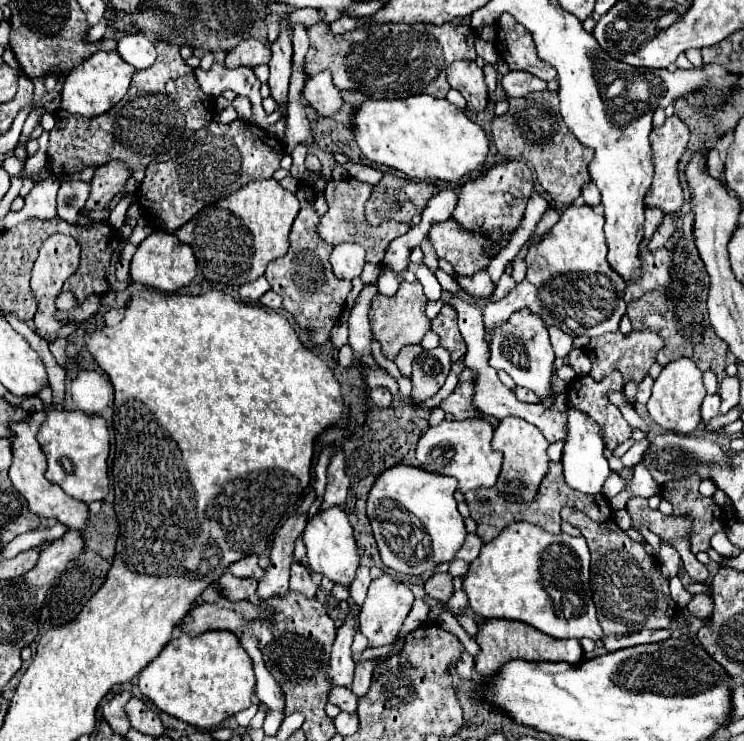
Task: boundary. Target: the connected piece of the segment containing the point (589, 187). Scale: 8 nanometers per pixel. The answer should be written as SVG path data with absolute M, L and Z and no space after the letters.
M592 182L584 184L584 188L582 188L582 198L584 198L584 202L586 202L588 206L596 208L596 206L600 204L600 192L598 192L596 184L592 184Z

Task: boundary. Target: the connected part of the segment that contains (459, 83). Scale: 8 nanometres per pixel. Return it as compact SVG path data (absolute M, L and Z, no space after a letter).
M456 60L450 64L446 72L448 72L450 88L458 90L466 98L468 110L480 112L486 108L488 94L486 94L486 84L484 84L484 72L476 62Z

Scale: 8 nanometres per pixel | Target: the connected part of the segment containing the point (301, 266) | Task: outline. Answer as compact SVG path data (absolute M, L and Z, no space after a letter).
M300 180L296 198L300 200L300 212L290 230L290 250L284 258L270 262L264 276L270 282L272 290L282 296L284 310L294 316L298 328L308 330L312 344L320 346L328 340L332 326L340 318L352 284L350 280L338 280L336 276L332 276L332 268L328 268L328 256L332 252L332 246L324 244L324 240L316 236L316 224L320 222L320 216L314 210L316 194L312 184Z

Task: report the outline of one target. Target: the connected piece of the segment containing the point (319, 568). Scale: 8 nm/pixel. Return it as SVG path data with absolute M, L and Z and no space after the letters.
M332 506L328 510L322 510L322 512L314 514L306 522L306 528L304 528L304 534L302 534L310 570L334 580L336 584L342 584L342 586L352 584L352 580L356 576L356 570L360 566L358 546L354 542L354 534L352 532L354 530L352 530L352 526L348 522L348 516L338 506Z

